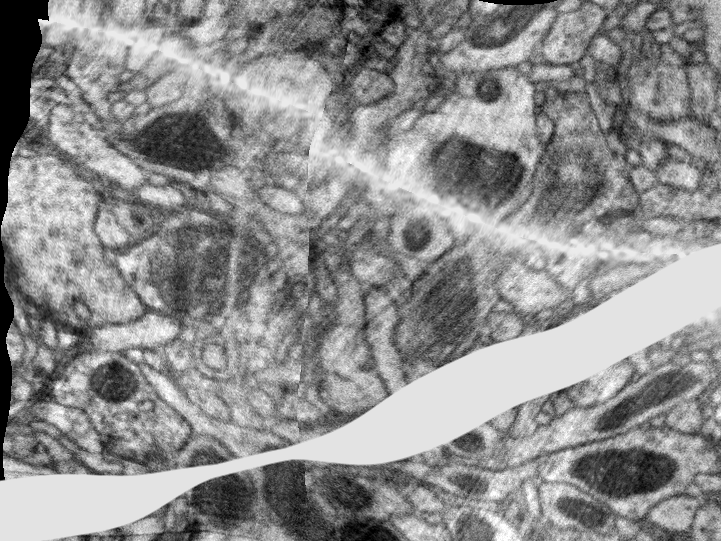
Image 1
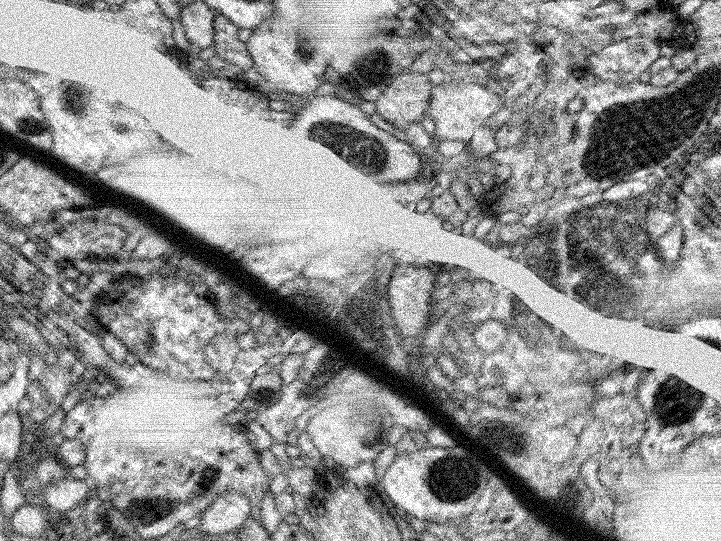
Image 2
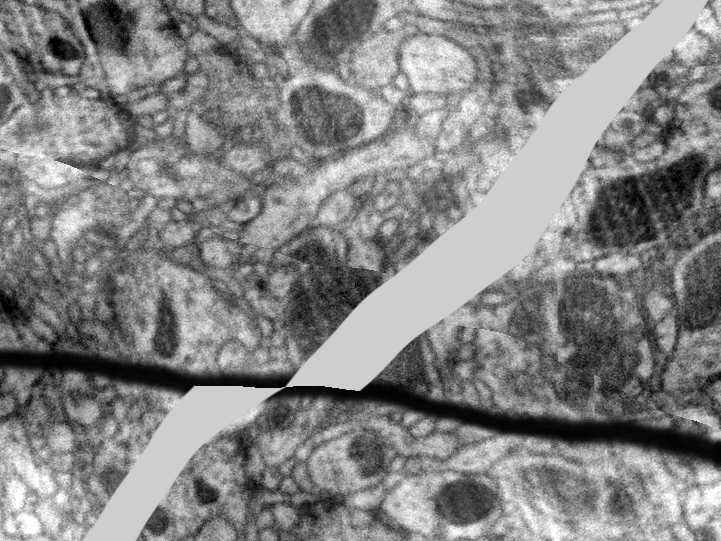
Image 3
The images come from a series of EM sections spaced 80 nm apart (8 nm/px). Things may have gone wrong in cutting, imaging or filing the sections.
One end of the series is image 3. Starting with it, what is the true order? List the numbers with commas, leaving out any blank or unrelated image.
3, 2, 1

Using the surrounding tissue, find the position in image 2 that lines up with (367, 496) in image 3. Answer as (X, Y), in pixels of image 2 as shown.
(366, 467)

